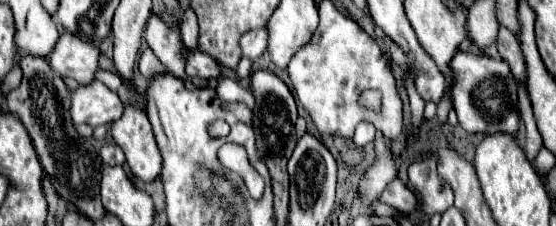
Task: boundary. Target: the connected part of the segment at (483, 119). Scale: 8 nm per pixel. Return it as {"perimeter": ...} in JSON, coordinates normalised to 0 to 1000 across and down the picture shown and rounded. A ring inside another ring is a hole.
{"perimeter":[[[826,226],[811,270],[818,323],[815,385],[815,473],[822,491],[826,544],[844,588],[912,588],[926,597],[933,571],[933,482],[930,482],[930,358],[905,261],[887,261],[876,243],[858,243],[851,226]]]}

